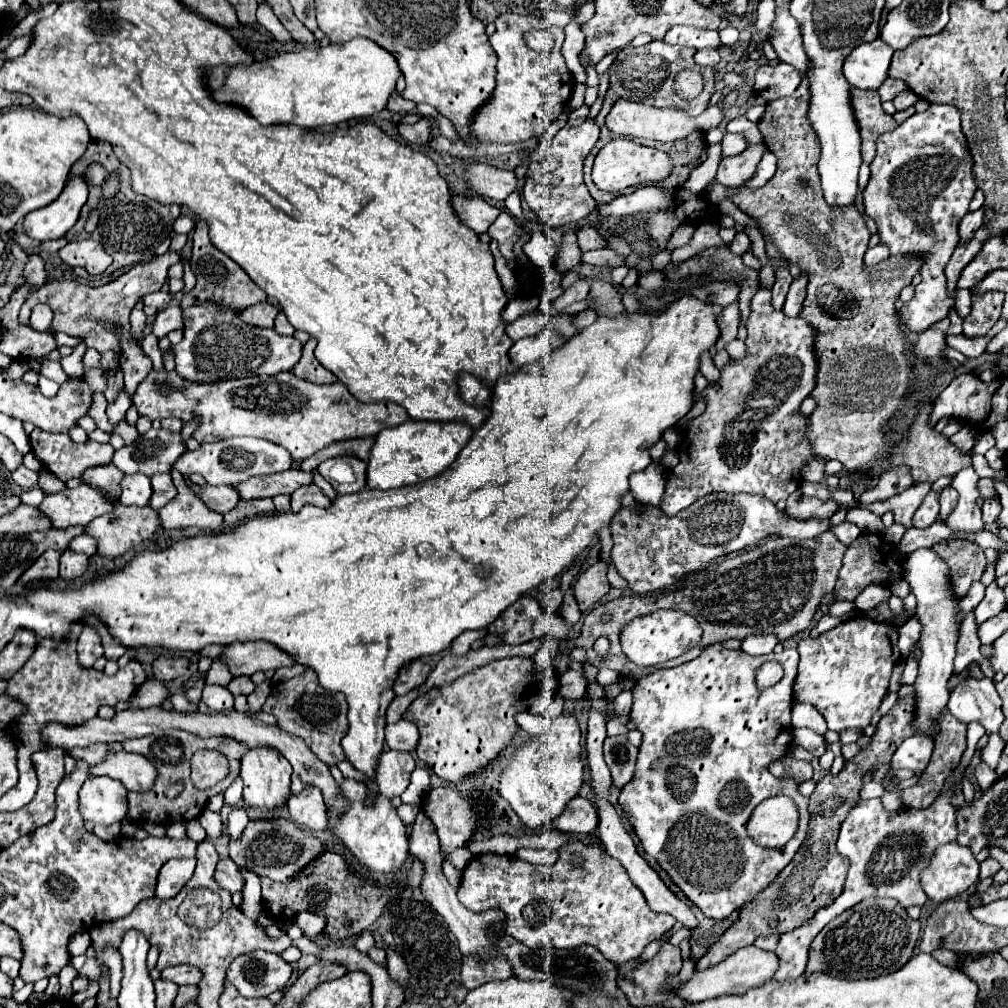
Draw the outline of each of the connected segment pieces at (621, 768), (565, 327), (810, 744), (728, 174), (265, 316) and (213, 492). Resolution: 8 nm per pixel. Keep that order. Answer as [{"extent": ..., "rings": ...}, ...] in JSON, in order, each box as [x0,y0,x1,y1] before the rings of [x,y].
[{"extent":[604,736,638,788],"rings":[[[608,736],[604,740],[604,758],[616,788],[622,788],[634,774],[638,748],[628,742],[628,736]]]},{"extent":[554,314,580,336],"rings":[[[560,314],[560,316],[556,316],[556,322],[554,322],[554,326],[564,334],[564,336],[576,336],[580,330],[572,324],[572,314]]]},{"extent":[794,728,826,758],"rings":[[[796,728],[794,730],[794,744],[800,744],[802,748],[806,748],[808,752],[812,752],[816,758],[820,758],[826,748],[824,748],[824,738],[820,734],[816,734],[810,728]]]},{"extent":[716,144,766,186],"rings":[[[756,144],[756,146],[748,146],[738,156],[722,160],[720,166],[718,166],[716,180],[722,182],[724,186],[740,186],[740,184],[744,184],[754,174],[756,164],[758,164],[758,160],[762,158],[764,152],[766,152],[766,146]]]},{"extent":[242,302,280,328],"rings":[[[262,302],[262,304],[254,304],[252,308],[246,308],[242,312],[242,320],[246,324],[252,326],[262,326],[262,328],[274,328],[274,320],[276,314],[280,312],[280,308],[272,302]]]},{"extent":[188,484,238,514],"rings":[[[190,484],[188,486],[210,510],[224,514],[228,510],[232,510],[238,504],[238,494],[234,492],[232,486],[210,486],[210,484]]]}]

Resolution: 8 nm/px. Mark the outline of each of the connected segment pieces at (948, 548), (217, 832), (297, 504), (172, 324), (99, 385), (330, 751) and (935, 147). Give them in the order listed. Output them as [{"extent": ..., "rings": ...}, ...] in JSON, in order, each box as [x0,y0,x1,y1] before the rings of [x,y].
[{"extent":[932,540,988,598],"rings":[[[946,540],[932,548],[952,568],[954,592],[964,598],[968,594],[968,588],[982,578],[982,572],[988,564],[986,554],[982,554],[980,546],[968,540]]]},{"extent":[197,809,223,839],"rings":[[[205,809],[197,818],[200,825],[205,829],[207,836],[217,839],[221,836],[223,824],[218,813]]]},{"extent":[290,484,330,512],"rings":[[[308,484],[308,486],[302,486],[292,492],[290,504],[292,504],[292,512],[298,512],[304,504],[314,504],[314,506],[326,508],[326,506],[330,506],[330,498],[326,498],[324,492],[316,484]]]},{"extent":[150,306,182,336],"rings":[[[168,306],[156,314],[156,318],[150,322],[154,336],[166,336],[172,330],[182,330],[182,310],[180,306]]]},{"extent":[83,369,107,393],"rings":[[[91,369],[83,376],[94,393],[102,393],[106,389],[107,372],[103,369]]]},{"extent":[262,670,348,766],"rings":[[[306,670],[304,674],[278,684],[262,706],[264,712],[274,714],[278,718],[278,726],[282,730],[302,738],[310,746],[310,750],[328,766],[334,766],[340,760],[344,760],[340,740],[348,730],[346,708],[348,708],[346,698],[340,692],[324,690],[318,684],[318,676],[312,670]]]},{"extent":[864,104,976,332],"rings":[[[932,104],[924,114],[914,114],[910,116],[904,124],[900,124],[894,132],[886,132],[882,134],[878,140],[876,140],[876,158],[874,162],[870,164],[872,168],[872,176],[870,176],[870,182],[868,186],[864,188],[864,208],[866,208],[866,214],[876,222],[878,226],[878,234],[880,234],[880,240],[884,244],[890,246],[890,254],[906,254],[906,252],[926,252],[928,258],[926,258],[926,264],[922,266],[920,274],[922,274],[922,284],[916,286],[916,294],[910,302],[906,302],[900,310],[898,310],[898,322],[902,326],[906,326],[908,330],[912,332],[924,332],[928,330],[932,324],[940,322],[942,318],[948,316],[948,312],[954,308],[954,302],[956,302],[956,294],[950,294],[948,288],[946,288],[946,278],[944,278],[944,266],[950,258],[950,252],[956,248],[958,244],[958,220],[968,212],[968,204],[976,192],[976,186],[974,186],[974,176],[972,176],[972,158],[970,158],[970,152],[966,148],[966,140],[964,140],[964,134],[962,134],[962,128],[960,128],[960,110],[956,106],[942,106],[942,104]]]}]

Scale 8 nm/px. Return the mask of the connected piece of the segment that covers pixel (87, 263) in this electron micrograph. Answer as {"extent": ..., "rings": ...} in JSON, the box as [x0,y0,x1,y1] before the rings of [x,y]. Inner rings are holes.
{"extent":[58,238,112,274],"rings":[[[92,238],[68,242],[58,250],[58,254],[68,266],[82,266],[88,270],[88,274],[102,274],[112,264],[112,256]]]}

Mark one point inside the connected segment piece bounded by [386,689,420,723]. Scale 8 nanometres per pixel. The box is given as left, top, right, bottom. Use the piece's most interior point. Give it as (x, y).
(398, 706)

